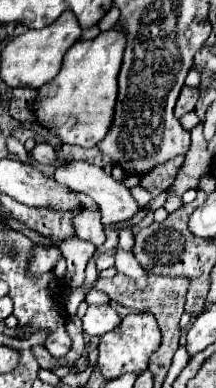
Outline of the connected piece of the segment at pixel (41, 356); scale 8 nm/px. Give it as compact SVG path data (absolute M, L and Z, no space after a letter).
M35 345L35 347L33 347L33 355L35 355L37 363L39 363L39 365L41 365L43 369L51 369L51 367L59 367L59 363L51 359L49 351L47 351L47 349L43 347L43 345Z

